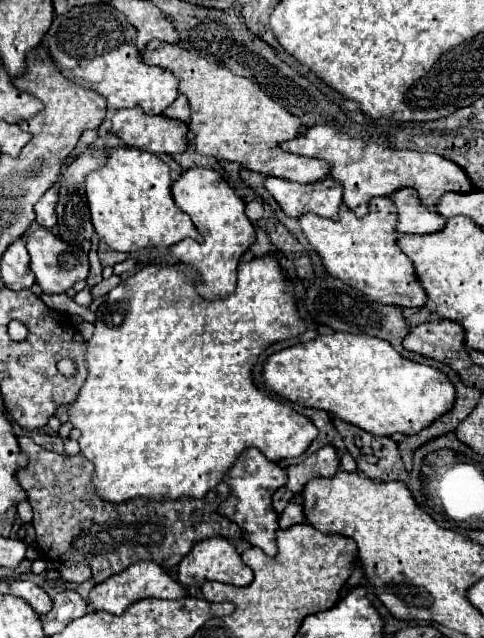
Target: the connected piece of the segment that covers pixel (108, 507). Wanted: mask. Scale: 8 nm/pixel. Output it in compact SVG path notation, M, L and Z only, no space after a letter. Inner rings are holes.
M19 437L19 445L23 453L29 455L29 465L23 471L19 471L19 483L33 485L27 489L27 499L33 507L31 525L35 529L41 555L49 557L51 561L59 561L59 563L89 563L93 569L93 581L97 583L109 579L111 575L121 573L123 569L127 569L129 565L137 561L153 561L163 569L171 569L179 565L179 561L185 557L185 553L189 553L189 549L197 541L203 541L215 535L221 535L225 539L241 537L241 529L217 513L219 503L229 497L229 487L225 483L219 483L215 489L211 489L201 499L193 499L193 497L181 497L183 501L131 499L125 503L109 503L109 501L95 497L95 487L91 483L93 463L89 459L81 455L67 457L67 455L51 453L35 445L29 437Z

